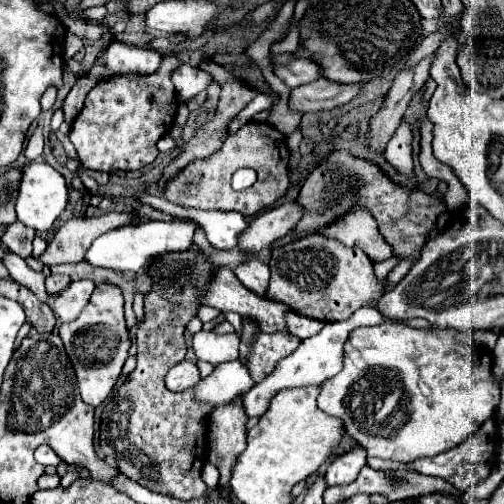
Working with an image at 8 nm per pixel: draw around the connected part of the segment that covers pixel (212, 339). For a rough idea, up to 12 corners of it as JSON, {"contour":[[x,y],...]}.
{"contour":[[197,332],[193,352],[212,365],[239,358],[237,334]]}

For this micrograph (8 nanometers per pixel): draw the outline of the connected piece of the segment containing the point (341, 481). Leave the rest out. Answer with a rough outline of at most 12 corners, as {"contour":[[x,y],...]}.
{"contour":[[363,448],[335,458],[327,486],[347,486],[367,464]]}

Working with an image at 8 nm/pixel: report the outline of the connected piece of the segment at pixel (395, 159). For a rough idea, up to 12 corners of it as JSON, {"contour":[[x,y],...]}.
{"contour":[[403,118],[385,149],[400,173],[414,169],[411,125]]}

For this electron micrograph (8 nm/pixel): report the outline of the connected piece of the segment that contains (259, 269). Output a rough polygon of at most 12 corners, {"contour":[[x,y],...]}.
{"contour":[[257,258],[233,270],[245,288],[265,294],[269,266]]}

